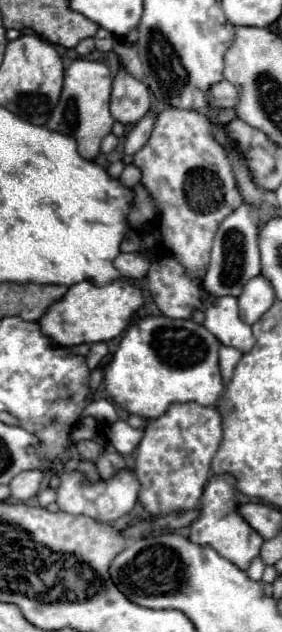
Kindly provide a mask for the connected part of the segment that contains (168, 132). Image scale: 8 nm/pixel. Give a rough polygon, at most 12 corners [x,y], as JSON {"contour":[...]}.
{"contour":[[194,111],[158,115],[134,155],[162,245],[204,275],[216,227],[242,205]]}

